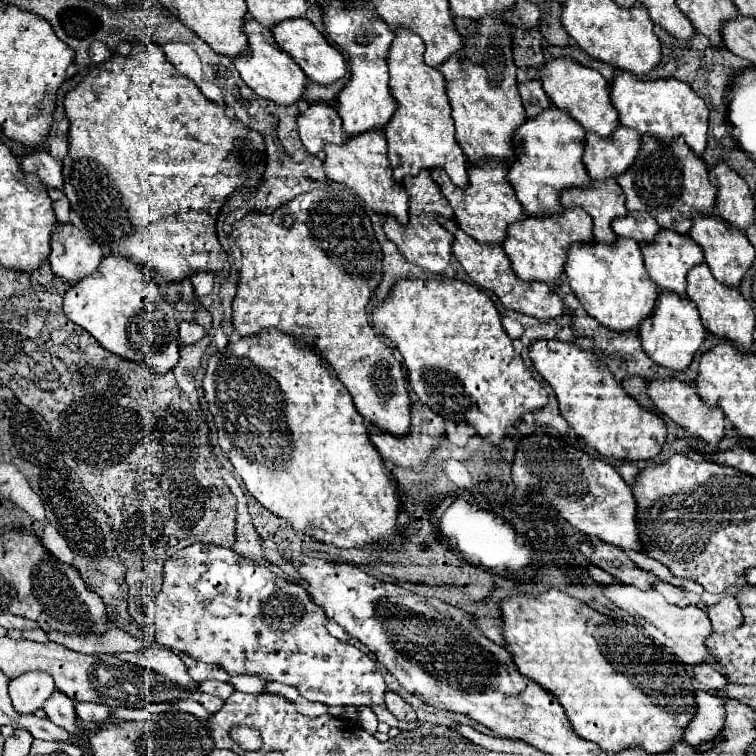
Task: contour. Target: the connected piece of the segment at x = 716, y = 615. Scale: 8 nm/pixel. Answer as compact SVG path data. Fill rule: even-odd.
M723 597L717 605L711 605L711 625L715 633L727 633L741 627L741 609L735 597Z

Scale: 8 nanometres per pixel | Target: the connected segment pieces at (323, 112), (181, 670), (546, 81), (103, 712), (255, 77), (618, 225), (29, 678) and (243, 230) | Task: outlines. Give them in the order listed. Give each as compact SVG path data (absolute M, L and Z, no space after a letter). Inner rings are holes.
M323 103L311 105L305 113L301 113L297 117L297 125L299 137L311 155L319 155L327 143L343 145L347 137L337 111Z
M147 647L147 649L137 651L137 653L117 653L117 657L121 661L141 665L141 667L153 669L155 673L161 673L163 677L169 677L169 681L181 685L181 689L185 689L191 697L195 697L199 693L199 685L191 679L187 665L171 649Z
M551 59L543 69L541 69L541 83L551 99L551 103L563 111L567 111L585 131L593 131L599 137L609 137L617 131L619 119L617 119L617 109L611 103L609 97L609 83L605 77L589 67L583 67L575 63L573 59Z
M77 703L75 705L77 717L85 723L107 723L111 709L101 703Z
M249 19L245 23L245 33L249 37L251 53L249 53L249 57L237 57L233 61L237 71L241 73L241 79L245 81L245 85L249 85L259 97L269 99L269 101L273 101L277 105L283 105L283 107L289 107L289 105L297 103L299 99L303 99L305 87L307 87L305 73L303 73L303 69L299 69L297 63L293 63L293 57L289 57L289 53L285 53L277 45L271 31L261 27L257 21Z
M645 211L627 213L625 217L619 217L617 221L613 221L611 227L619 237L627 237L637 243L649 243L661 231L655 217Z
M41 671L27 672L9 683L9 695L17 713L29 715L43 707L45 699L55 689L53 678Z
M327 179L327 185L321 189L313 189L307 191L305 195L299 195L297 199L291 199L283 205L279 205L277 209L273 209L273 213L269 215L259 215L259 213L247 213L241 221L233 223L233 231L231 231L231 241L241 249L243 255L243 263L241 263L241 271L239 271L239 291L233 299L233 327L241 337L253 337L259 335L263 329L279 329L283 333L289 333L297 339L303 339L307 345L317 347L317 353L327 359L327 363L335 369L339 381L347 387L347 391L353 397L353 403L357 407L357 411L371 423L377 425L381 431L393 435L393 437L405 437L411 429L411 397L409 397L409 389L407 389L407 381L405 381L405 373L403 373L403 365L399 363L399 359L393 355L393 349L387 347L385 343L379 341L379 337L373 333L373 327L369 323L369 315L367 315L367 303L371 301L373 293L377 291L377 285L381 283L383 277L383 253L379 247L379 241L375 239L365 203L361 201L361 197L357 197L357 193L353 193L351 189L333 183L331 179Z

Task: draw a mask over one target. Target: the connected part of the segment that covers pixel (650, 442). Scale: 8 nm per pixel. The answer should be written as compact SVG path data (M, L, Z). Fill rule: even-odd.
M537 341L531 345L529 357L553 387L563 419L589 449L621 461L649 461L661 453L667 437L665 421L629 397L591 351L561 341Z

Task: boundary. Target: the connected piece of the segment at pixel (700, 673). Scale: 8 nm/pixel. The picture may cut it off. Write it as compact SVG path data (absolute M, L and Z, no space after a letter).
M703 663L701 667L697 665L697 667L693 667L693 675L695 675L695 679L701 683L701 685L705 685L707 689L723 689L723 685L725 683L729 683L715 667L711 667L711 665L707 665L707 663Z

